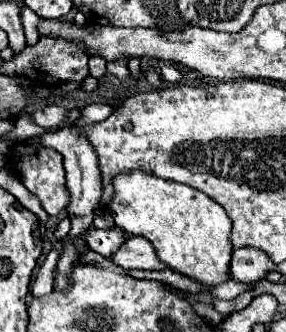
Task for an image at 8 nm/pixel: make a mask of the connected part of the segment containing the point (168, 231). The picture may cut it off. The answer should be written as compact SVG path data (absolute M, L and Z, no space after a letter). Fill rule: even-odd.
M132 171L114 179L116 195L110 203L114 223L128 235L150 239L162 263L204 287L214 287L230 279L232 221L214 199L194 187L164 181L150 173Z

